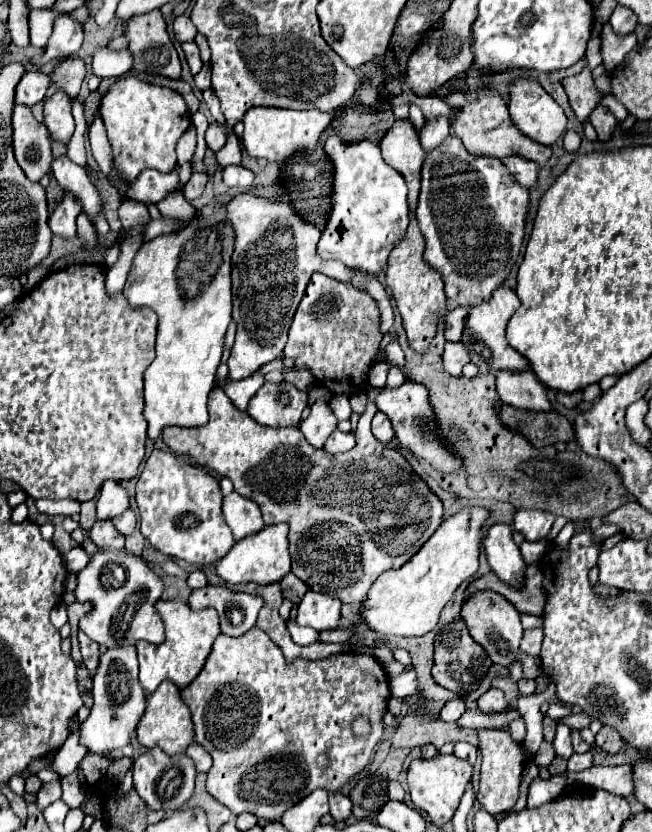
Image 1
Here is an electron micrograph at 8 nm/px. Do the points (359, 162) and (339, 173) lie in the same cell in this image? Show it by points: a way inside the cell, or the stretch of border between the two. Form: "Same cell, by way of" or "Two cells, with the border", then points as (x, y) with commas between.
Same cell, by way of (351, 173)

